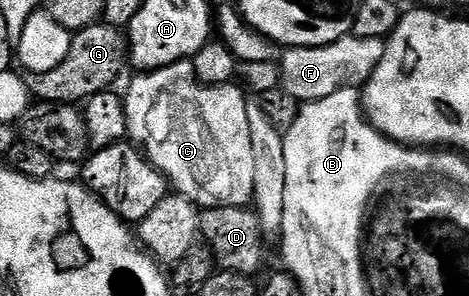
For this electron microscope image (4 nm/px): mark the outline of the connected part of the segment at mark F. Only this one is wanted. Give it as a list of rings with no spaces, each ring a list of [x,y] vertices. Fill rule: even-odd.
[[[349,33],[330,45],[287,48],[278,59],[279,82],[293,97],[300,100],[301,104],[330,97],[330,93],[338,93],[338,89],[363,88],[374,69],[378,69],[378,61],[382,61],[384,45],[383,39],[358,37]]]

